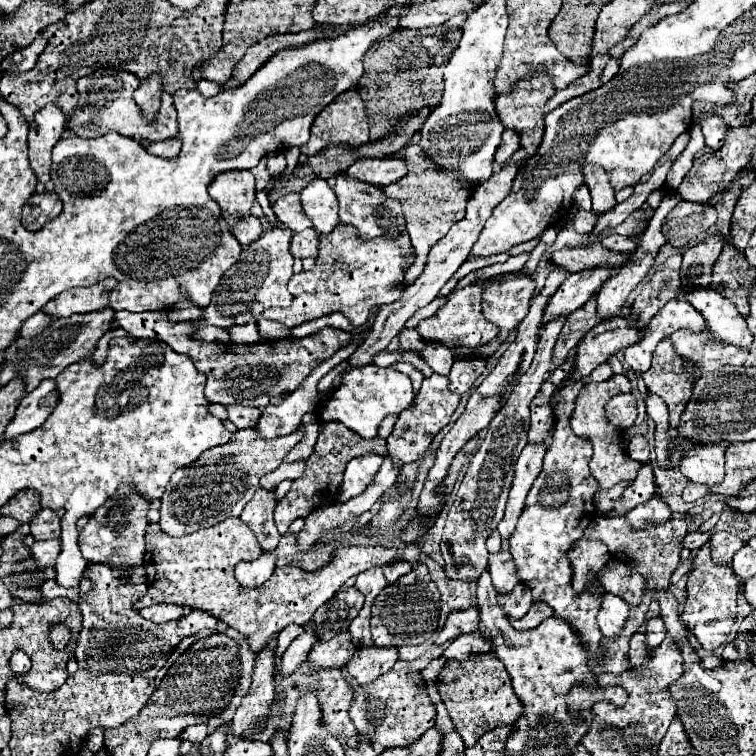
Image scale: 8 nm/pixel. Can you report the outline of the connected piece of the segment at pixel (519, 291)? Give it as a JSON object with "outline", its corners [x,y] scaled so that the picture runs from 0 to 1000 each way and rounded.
{"outline":[[[683,365],[680,370],[643,378],[638,415],[646,426],[659,431],[661,447],[636,458],[636,468],[653,468],[669,450],[672,439],[677,439],[685,431],[685,426],[693,423],[706,381],[709,376],[701,365]]]}

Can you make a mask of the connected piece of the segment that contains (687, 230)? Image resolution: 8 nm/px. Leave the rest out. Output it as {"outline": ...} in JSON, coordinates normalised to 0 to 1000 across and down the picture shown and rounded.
{"outline":[[[899,265],[894,275],[886,278],[876,296],[876,310],[884,312],[884,323],[892,328],[905,328],[923,317],[947,296],[947,275],[939,270],[915,270]]]}

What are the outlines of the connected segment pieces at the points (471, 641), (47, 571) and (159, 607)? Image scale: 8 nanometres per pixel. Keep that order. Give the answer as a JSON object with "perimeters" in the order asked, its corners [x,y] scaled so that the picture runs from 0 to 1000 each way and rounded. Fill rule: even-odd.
{"perimeters":[[[[611,839],[611,841],[603,841],[598,849],[593,849],[585,870],[590,873],[614,873],[619,870],[624,862],[627,865],[638,865],[638,862],[648,862],[648,852],[640,849],[640,844],[635,839]]],[[[58,714],[58,717],[45,717],[45,722],[40,725],[42,741],[48,743],[50,751],[56,751],[58,765],[69,767],[71,765],[71,743],[74,735],[79,730],[79,714]]],[[[204,799],[204,802],[185,807],[188,817],[206,823],[206,825],[214,825],[214,823],[222,823],[222,820],[235,820],[243,812],[246,812],[246,807],[238,804],[238,802],[230,802],[230,799]]]]}

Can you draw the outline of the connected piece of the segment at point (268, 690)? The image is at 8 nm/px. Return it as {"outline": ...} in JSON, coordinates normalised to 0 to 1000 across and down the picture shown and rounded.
{"outline":[[[362,847],[354,849],[341,865],[339,865],[339,878],[336,878],[336,894],[333,894],[333,907],[328,921],[323,921],[320,931],[315,934],[310,950],[307,950],[307,971],[320,976],[320,968],[325,963],[336,963],[344,950],[352,950],[357,942],[357,931],[362,926],[362,881],[365,881],[365,868],[362,868],[365,852]]]}

